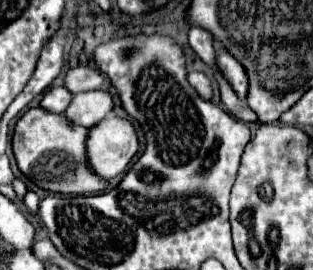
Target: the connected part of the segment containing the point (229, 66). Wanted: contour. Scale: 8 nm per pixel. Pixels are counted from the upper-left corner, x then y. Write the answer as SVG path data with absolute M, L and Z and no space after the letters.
M220 50L220 56L218 56L218 64L224 72L224 76L230 80L232 88L238 92L240 98L246 98L246 90L248 90L248 80L246 80L246 72L244 68L226 52L226 50Z

